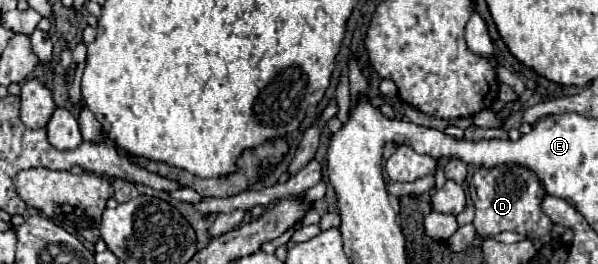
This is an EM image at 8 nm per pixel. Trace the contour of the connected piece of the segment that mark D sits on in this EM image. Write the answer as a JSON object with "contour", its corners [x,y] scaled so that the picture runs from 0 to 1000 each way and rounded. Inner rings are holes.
{"contour":[[[838,625],[824,640],[798,640],[791,663],[791,701],[798,723],[794,830],[791,852],[801,898],[824,898],[838,875],[868,875],[881,898],[908,898],[925,867],[921,830],[905,799],[905,746],[911,731],[905,686],[895,655],[871,625]]]}

